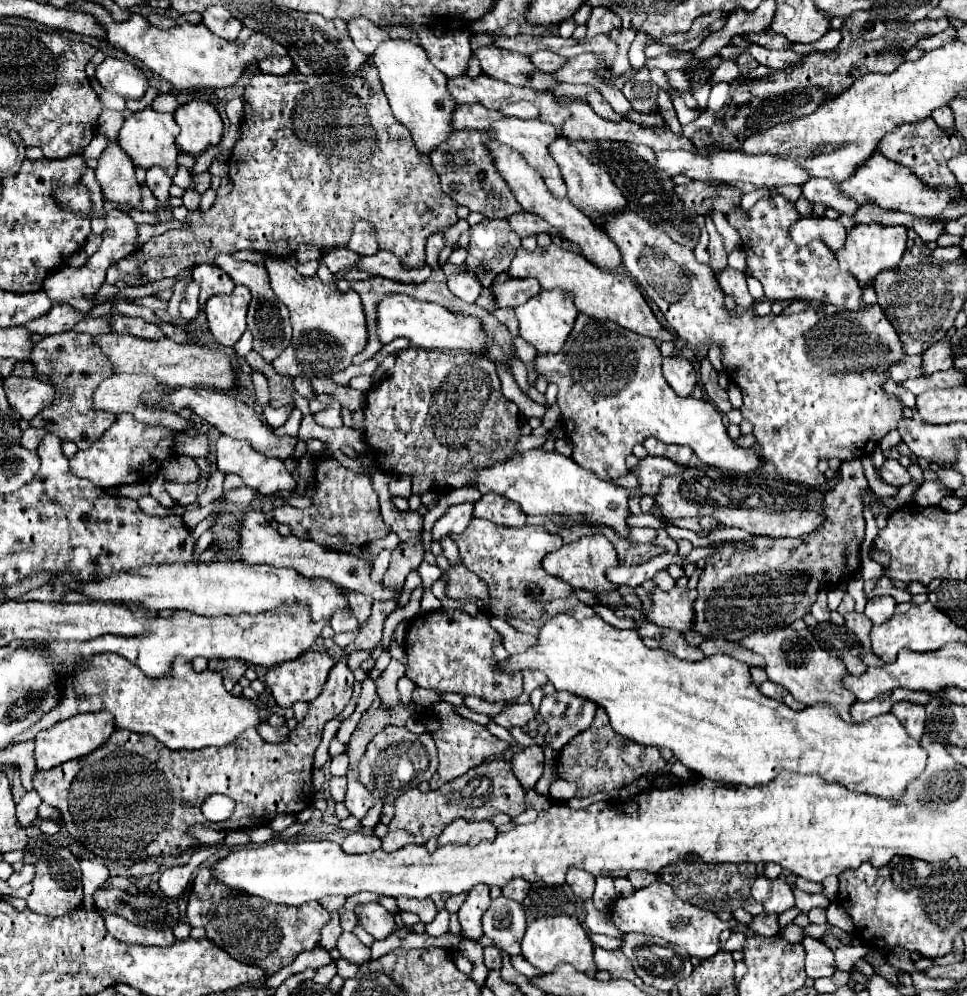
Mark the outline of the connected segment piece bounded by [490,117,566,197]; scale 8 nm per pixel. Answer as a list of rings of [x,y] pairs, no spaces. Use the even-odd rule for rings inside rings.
[[[502,117],[502,119],[498,119],[498,121],[492,123],[490,131],[496,135],[496,139],[498,139],[502,145],[508,145],[512,151],[520,153],[520,155],[526,159],[526,163],[544,179],[546,187],[548,187],[556,197],[566,197],[566,185],[564,185],[562,173],[560,173],[560,167],[556,165],[556,161],[554,161],[552,155],[548,153],[550,141],[558,139],[558,133],[556,133],[556,129],[554,129],[550,123],[544,123],[544,121],[538,121],[538,119],[524,121],[524,119],[516,119],[516,117]]]

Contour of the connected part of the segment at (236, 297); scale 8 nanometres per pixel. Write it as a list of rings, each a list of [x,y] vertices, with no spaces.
[[[236,285],[228,295],[214,295],[206,301],[206,317],[210,333],[220,345],[234,347],[246,331],[246,311],[250,305],[250,289]]]

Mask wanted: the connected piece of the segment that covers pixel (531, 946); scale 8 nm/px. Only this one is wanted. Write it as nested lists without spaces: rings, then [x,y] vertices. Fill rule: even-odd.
[[[568,915],[538,917],[538,919],[534,919],[532,923],[528,923],[526,935],[522,939],[522,957],[528,963],[532,963],[534,967],[538,967],[542,973],[548,973],[558,963],[570,963],[574,969],[594,977],[598,969],[594,965],[592,951],[594,951],[594,945],[588,939],[588,935],[582,929],[582,925],[578,923],[576,917],[568,917]]]

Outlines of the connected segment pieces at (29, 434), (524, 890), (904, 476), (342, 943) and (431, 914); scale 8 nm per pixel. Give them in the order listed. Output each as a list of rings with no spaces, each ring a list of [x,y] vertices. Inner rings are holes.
[[[30,427],[30,429],[26,429],[26,431],[24,431],[24,435],[22,435],[22,441],[20,441],[20,443],[22,443],[22,447],[24,447],[24,449],[34,451],[34,449],[38,447],[38,443],[42,441],[42,437],[44,437],[44,435],[46,435],[46,431],[44,431],[44,429],[32,429],[32,427]]]
[[[514,877],[510,879],[504,887],[502,887],[502,895],[504,897],[510,897],[510,899],[516,899],[516,901],[524,901],[524,897],[528,895],[528,889],[530,889],[530,883],[524,881],[522,877]]]
[[[886,459],[880,471],[882,471],[882,479],[894,487],[900,487],[912,481],[912,477],[908,475],[908,469],[904,469],[896,459]]]
[[[342,933],[336,941],[336,949],[340,951],[340,957],[348,959],[350,963],[362,965],[370,961],[370,949],[364,947],[354,933]]]
[[[402,896],[397,898],[397,905],[400,911],[418,915],[422,923],[432,923],[436,913],[438,913],[438,909],[436,909],[436,905],[430,897],[428,899],[417,899]]]

